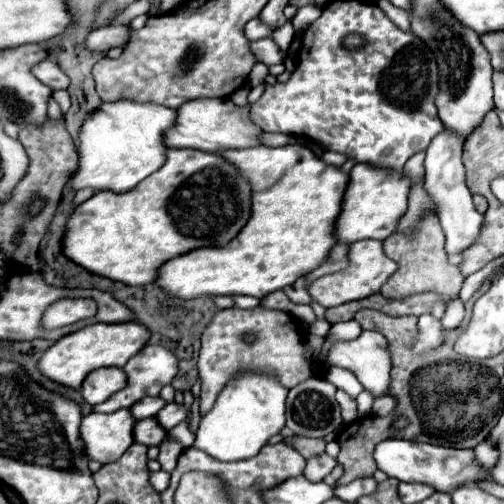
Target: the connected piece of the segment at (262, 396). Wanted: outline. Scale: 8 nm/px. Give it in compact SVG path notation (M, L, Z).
M240 374L240 378L228 382L214 408L202 416L194 446L222 462L254 458L262 446L284 428L286 394L288 390L280 386L276 378L268 378L266 374Z

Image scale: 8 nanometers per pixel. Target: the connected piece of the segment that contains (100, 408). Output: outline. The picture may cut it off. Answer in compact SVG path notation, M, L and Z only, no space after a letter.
M146 344L134 358L128 360L128 364L124 366L124 372L128 374L128 386L118 394L112 394L112 398L108 398L106 402L92 406L92 412L116 412L120 408L130 408L134 402L142 400L144 396L158 396L160 388L172 384L172 380L176 378L178 358L166 346Z

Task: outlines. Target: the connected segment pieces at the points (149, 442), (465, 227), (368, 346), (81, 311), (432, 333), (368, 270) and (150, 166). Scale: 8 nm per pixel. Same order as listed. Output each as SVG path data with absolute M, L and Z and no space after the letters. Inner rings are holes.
M146 418L136 422L134 426L134 442L144 444L144 446L158 446L162 438L166 436L166 430L158 426L156 418Z
M444 130L428 146L426 160L424 160L424 168L426 168L424 188L434 202L434 212L438 216L440 226L446 236L448 254L458 254L464 248L468 248L470 244L474 244L480 234L480 226L482 226L482 218L484 218L472 204L472 194L464 182L464 164L462 164L460 156L462 156L462 142L456 142L456 136L448 134L448 130Z
M362 330L362 334L356 340L334 344L332 350L330 350L330 354L328 354L328 364L350 370L360 380L360 384L364 386L364 390L370 392L374 398L388 396L392 358L390 358L390 352L388 352L388 340L380 332Z
M62 298L56 300L52 306L46 308L42 316L42 328L44 330L56 330L86 318L92 318L96 314L96 302L92 298Z
M422 314L418 318L418 330L420 330L420 334L414 342L416 352L436 348L442 344L442 324L432 314Z
M358 240L348 248L348 266L336 274L328 274L318 278L312 286L310 286L310 296L322 304L324 308L330 306L340 306L352 300L362 300L368 298L372 294L378 294L380 288L386 284L386 280L398 270L400 266L390 260L384 254L382 242L380 240Z
M128 98L102 102L98 110L86 114L80 128L80 140L76 146L78 160L76 168L68 176L68 188L72 192L92 188L94 192L110 190L116 194L130 190L164 164L166 146L162 142L162 134L172 126L174 118L176 110L154 102L136 102Z

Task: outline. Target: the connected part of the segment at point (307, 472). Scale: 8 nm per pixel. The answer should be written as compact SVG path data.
M322 454L322 456L316 456L316 458L308 460L308 464L304 468L304 476L310 482L322 482L324 476L328 476L334 466L336 466L336 460L330 458L328 454Z

